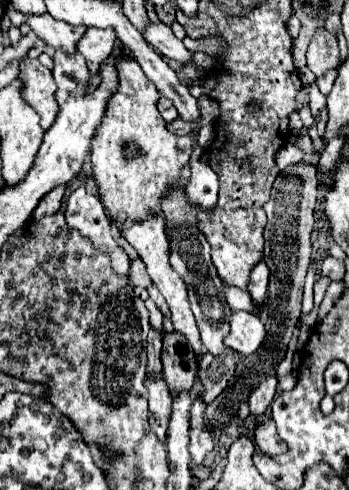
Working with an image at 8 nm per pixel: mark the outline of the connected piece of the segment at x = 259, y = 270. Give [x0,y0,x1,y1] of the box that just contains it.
[247,262,269,304]

